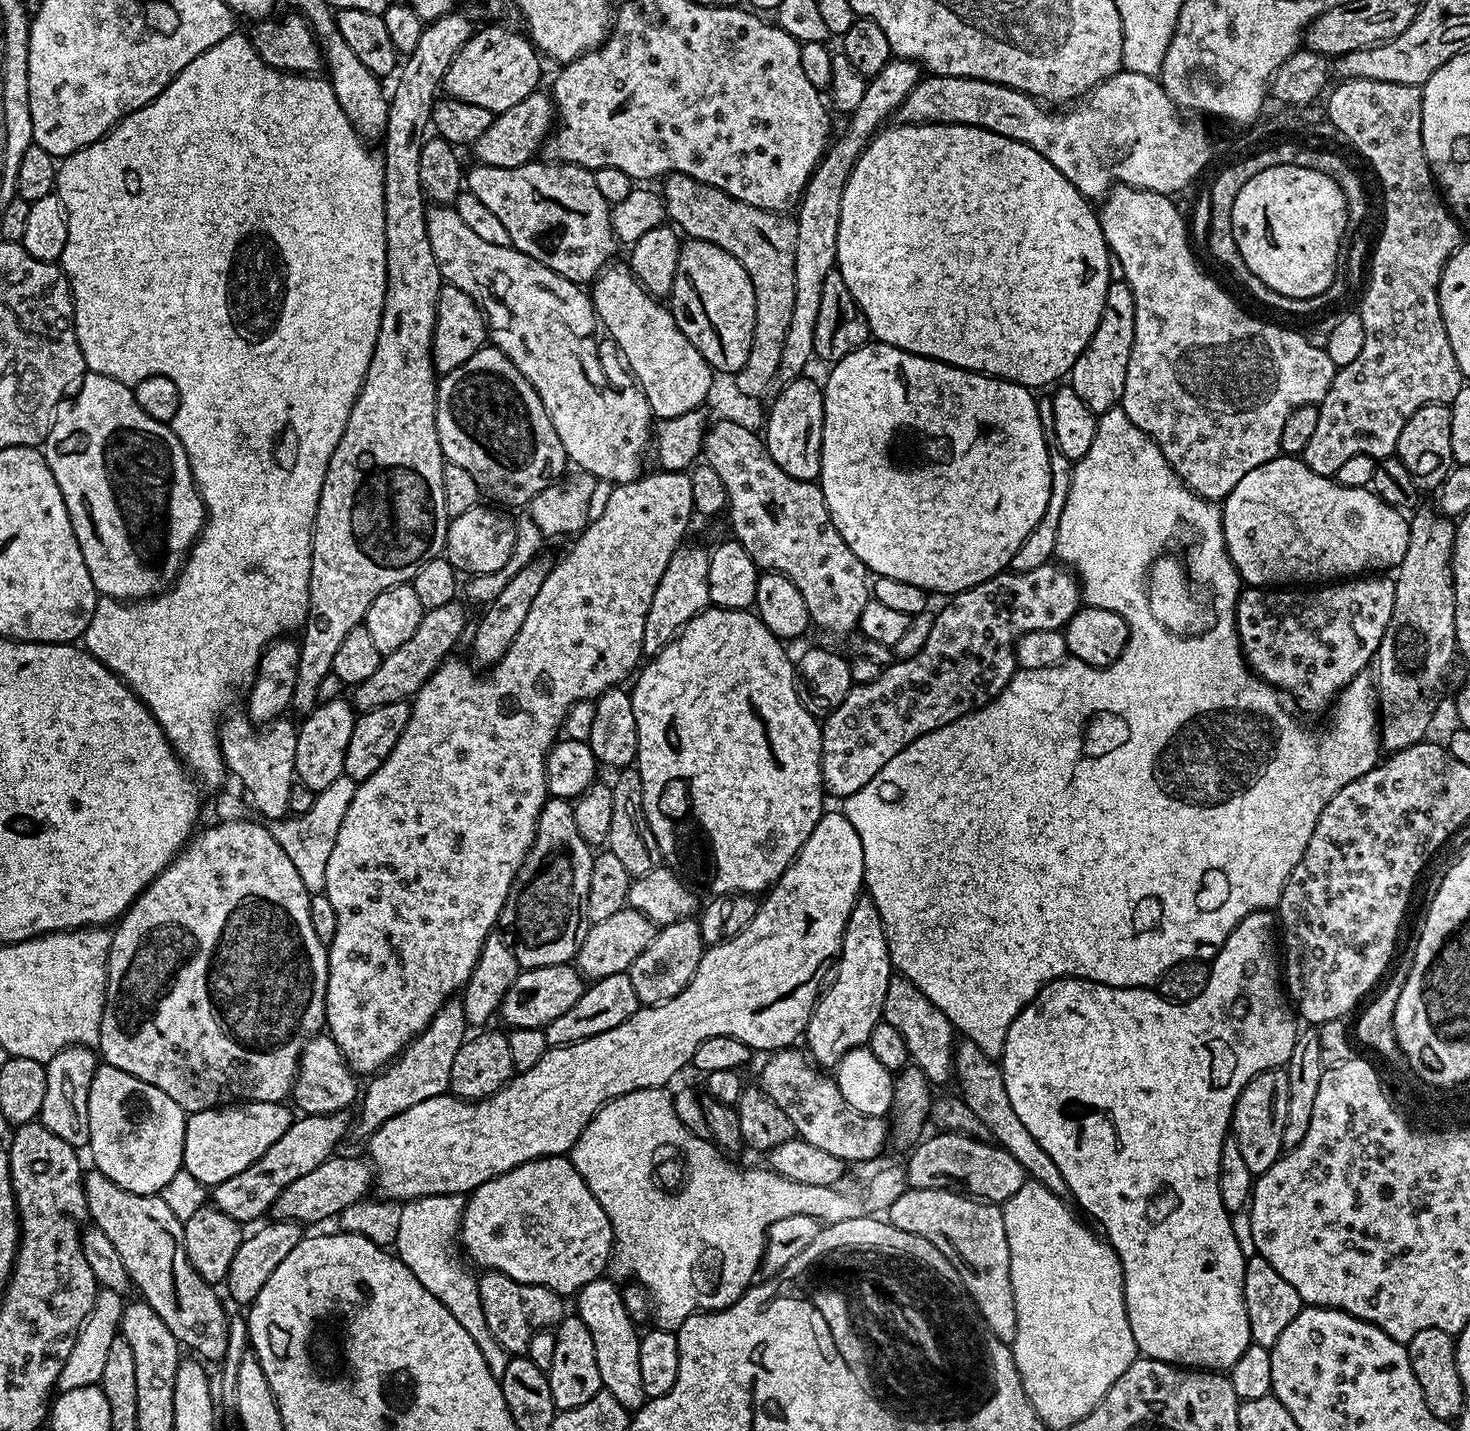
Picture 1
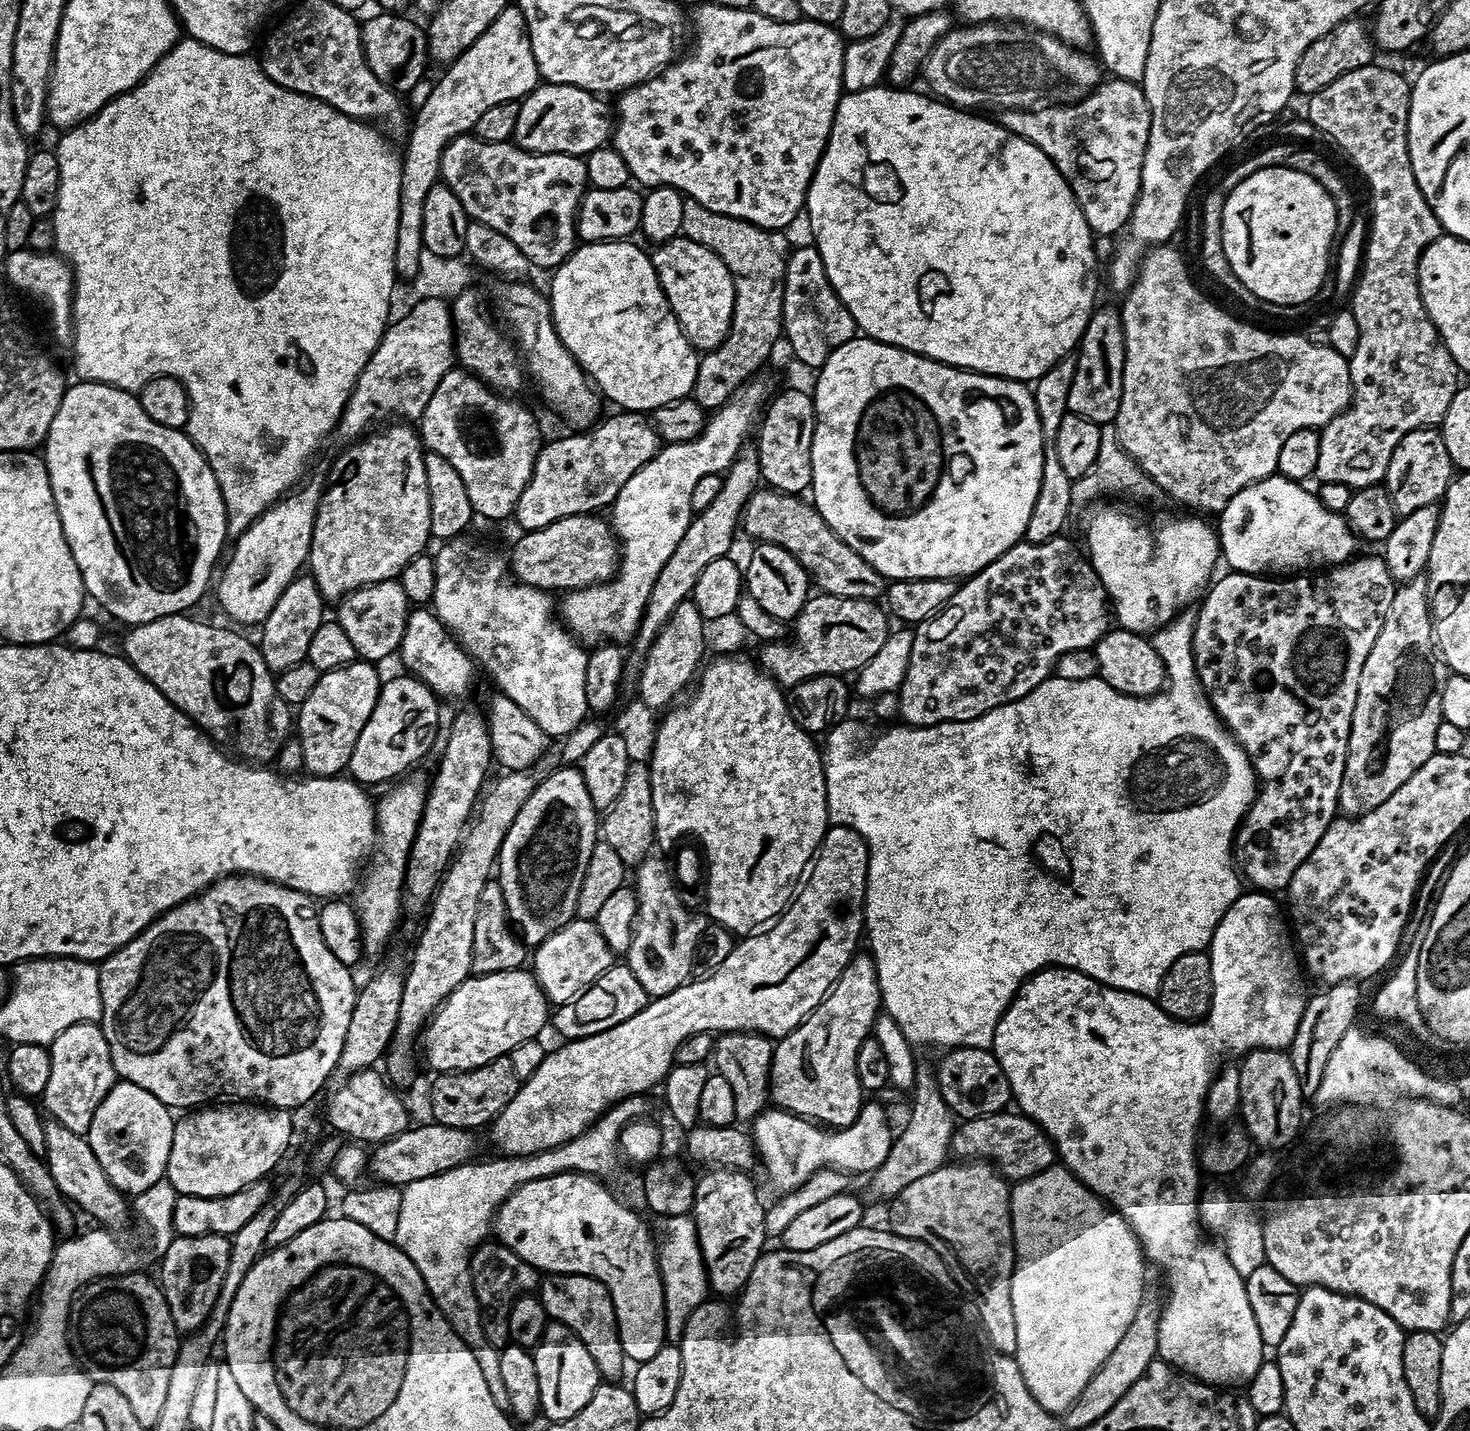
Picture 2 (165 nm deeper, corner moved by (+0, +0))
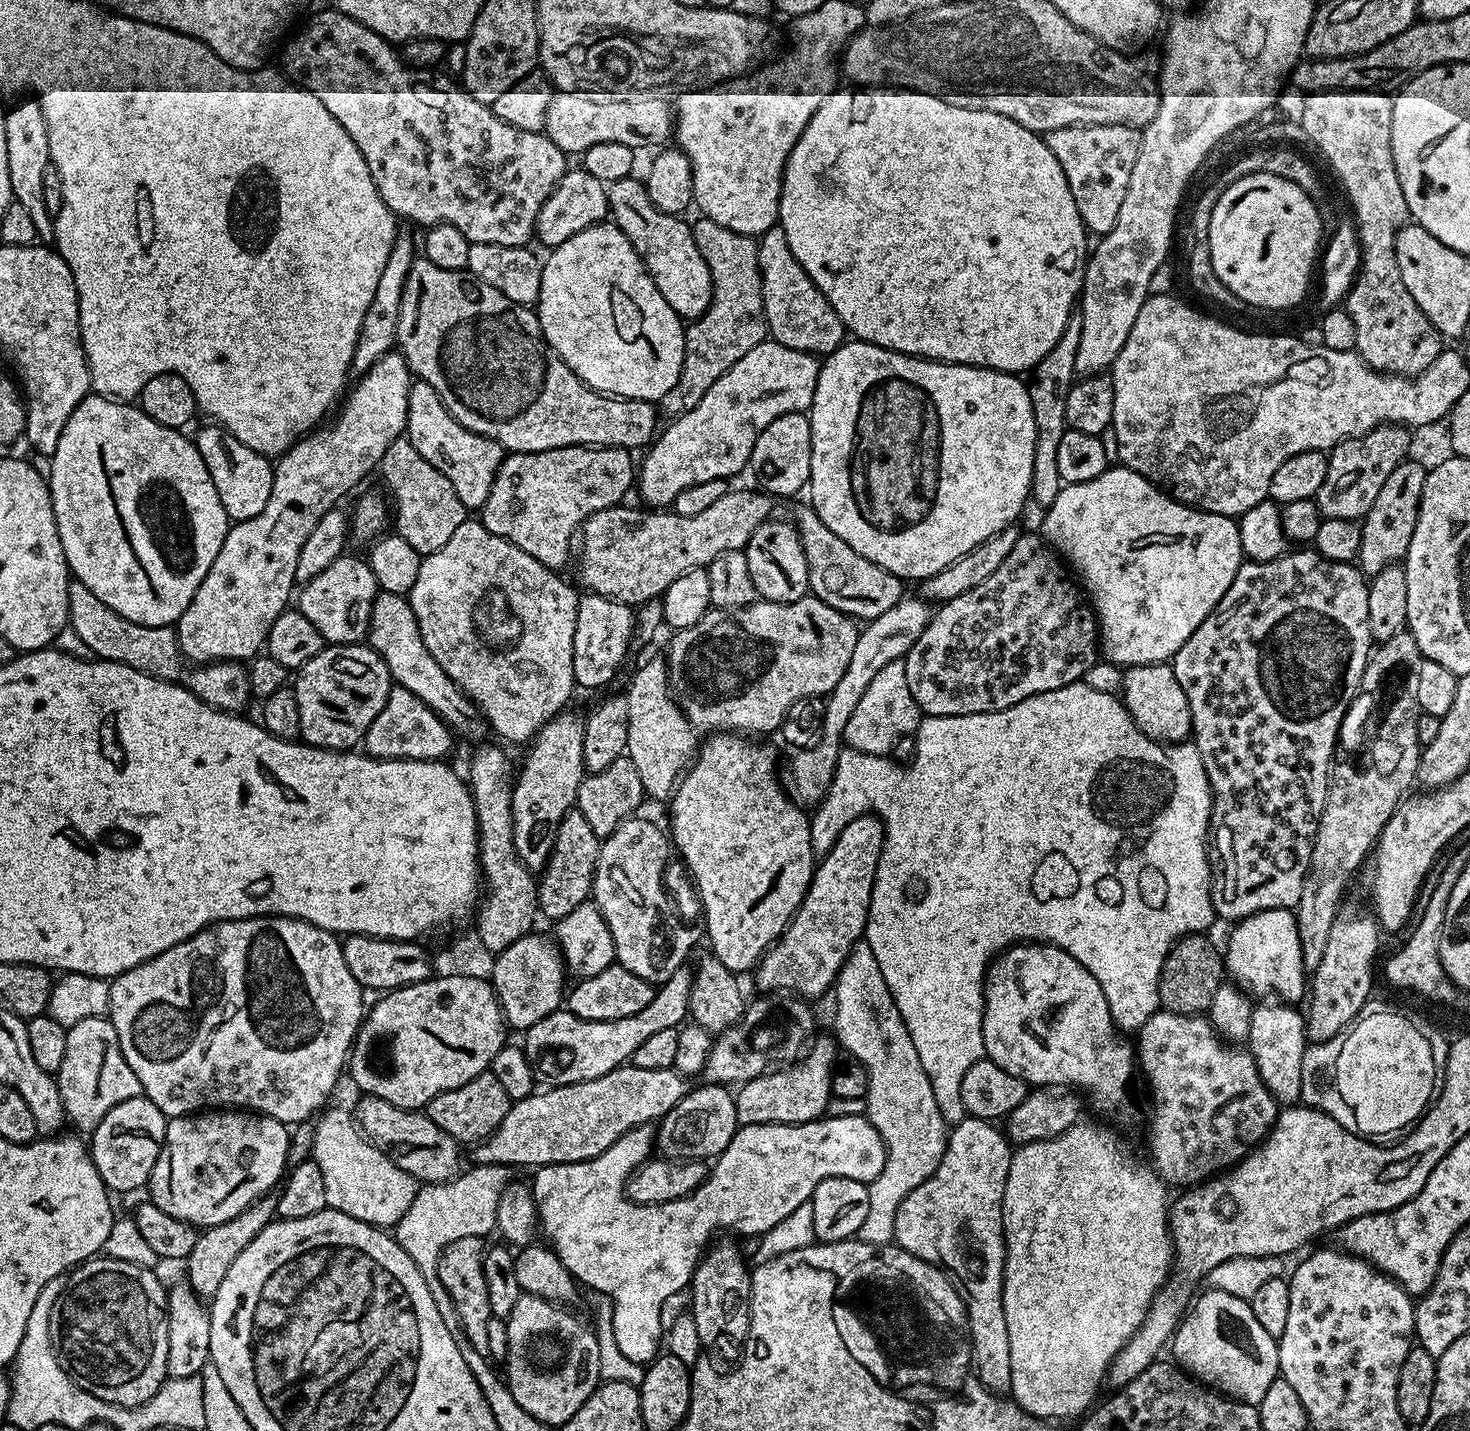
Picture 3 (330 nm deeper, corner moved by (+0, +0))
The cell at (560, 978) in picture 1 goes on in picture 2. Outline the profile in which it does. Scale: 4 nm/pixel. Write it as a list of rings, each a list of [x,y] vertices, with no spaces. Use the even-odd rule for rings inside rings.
[[[523,967],[502,970],[501,972],[486,972],[473,974],[465,978],[444,999],[443,1004],[432,1014],[432,1019],[424,1025],[422,1033],[422,1048],[424,1044],[424,1060],[433,1068],[433,1073],[465,1072],[474,1070],[478,1066],[486,1066],[486,1062],[494,1062],[499,1056],[507,1056],[527,1040],[537,1039],[544,1024],[550,1020],[550,1005],[544,997],[539,982],[531,971]]]

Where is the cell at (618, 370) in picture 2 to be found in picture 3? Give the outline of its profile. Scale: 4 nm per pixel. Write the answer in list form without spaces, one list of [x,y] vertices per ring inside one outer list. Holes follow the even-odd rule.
[[[611,222],[595,224],[574,238],[566,238],[562,246],[551,249],[542,264],[540,299],[534,311],[542,326],[544,341],[561,358],[570,358],[562,348],[562,334],[566,334],[568,314],[590,314],[596,306],[626,308],[632,316],[632,358],[622,380],[594,380],[585,385],[606,396],[618,396],[621,400],[650,400],[660,402],[667,392],[675,393],[680,383],[682,358],[684,357],[684,330],[682,318],[662,298],[662,290],[646,270],[644,261],[630,246],[626,234]]]

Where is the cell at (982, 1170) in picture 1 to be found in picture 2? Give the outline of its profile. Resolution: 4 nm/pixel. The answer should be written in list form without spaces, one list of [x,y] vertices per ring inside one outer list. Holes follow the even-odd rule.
[[[1019,1110],[995,1112],[972,1120],[961,1119],[953,1127],[950,1152],[960,1162],[991,1164],[1009,1182],[1030,1178],[1053,1167],[1058,1160],[1056,1147],[1050,1137]]]

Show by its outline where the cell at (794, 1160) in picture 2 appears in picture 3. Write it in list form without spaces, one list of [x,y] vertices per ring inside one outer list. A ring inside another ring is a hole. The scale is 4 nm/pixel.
[[[825,1115],[819,1120],[811,1120],[808,1124],[746,1124],[737,1127],[734,1138],[730,1138],[730,1146],[726,1146],[726,1150],[715,1157],[713,1164],[716,1165],[710,1168],[703,1182],[700,1183],[700,1187],[695,1188],[689,1196],[683,1196],[674,1202],[666,1202],[665,1204],[635,1204],[633,1200],[628,1199],[626,1191],[628,1179],[632,1172],[636,1171],[645,1160],[653,1155],[657,1140],[658,1132],[652,1124],[643,1124],[637,1128],[631,1128],[629,1132],[622,1134],[622,1138],[618,1138],[618,1142],[614,1142],[614,1146],[610,1146],[605,1152],[594,1158],[573,1164],[550,1164],[539,1169],[535,1173],[536,1188],[534,1184],[534,1199],[538,1205],[538,1228],[542,1236],[544,1232],[545,1237],[543,1236],[543,1239],[556,1253],[556,1257],[566,1266],[566,1270],[570,1270],[570,1274],[575,1276],[583,1287],[585,1284],[586,1287],[593,1288],[593,1293],[606,1296],[612,1301],[612,1329],[614,1330],[614,1342],[618,1342],[618,1350],[622,1350],[622,1354],[626,1354],[626,1358],[630,1358],[630,1362],[645,1366],[651,1364],[662,1352],[662,1337],[666,1332],[666,1320],[663,1320],[660,1315],[664,1312],[664,1303],[671,1296],[678,1295],[683,1288],[685,1291],[691,1285],[694,1270],[700,1265],[700,1257],[713,1243],[714,1237],[712,1235],[719,1228],[724,1232],[737,1232],[740,1238],[761,1237],[774,1226],[778,1226],[778,1222],[782,1222],[782,1218],[786,1218],[786,1214],[800,1212],[803,1209],[803,1204],[805,1207],[811,1201],[814,1190],[823,1180],[829,1180],[835,1176],[845,1176],[869,1185],[874,1178],[878,1178],[878,1174],[882,1174],[882,1166],[886,1166],[886,1148],[878,1130],[870,1123],[867,1115],[846,1118]]]

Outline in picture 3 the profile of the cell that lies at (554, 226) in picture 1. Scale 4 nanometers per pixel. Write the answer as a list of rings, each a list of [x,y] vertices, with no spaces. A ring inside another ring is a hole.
[[[335,10],[327,11],[310,17],[308,25],[301,32],[293,34],[292,41],[284,48],[285,69],[283,68],[283,71],[291,83],[299,84],[300,87],[312,92],[314,98],[318,98],[318,102],[322,102],[322,106],[326,106],[326,110],[330,110],[330,114],[334,114],[334,118],[338,118],[342,130],[346,130],[346,134],[350,134],[350,138],[354,138],[354,146],[358,146],[358,150],[362,150],[362,158],[366,158],[366,166],[370,166],[374,186],[378,186],[378,194],[382,198],[382,202],[386,202],[386,206],[392,211],[393,216],[397,218],[409,216],[414,223],[424,224],[423,226],[442,223],[458,226],[458,230],[462,230],[462,234],[468,239],[469,244],[525,247],[529,243],[528,239],[530,241],[533,239],[538,210],[542,210],[542,202],[546,202],[546,198],[550,198],[556,184],[564,177],[566,153],[558,146],[554,146],[554,142],[550,142],[550,138],[543,132],[518,130],[514,126],[502,122],[502,118],[498,118],[492,113],[489,105],[478,102],[457,81],[455,84],[450,77],[443,76],[440,70],[413,68],[411,64],[404,63],[401,53],[397,49],[395,52],[392,49],[395,47],[389,41],[379,36],[374,30],[362,26],[362,22]]]

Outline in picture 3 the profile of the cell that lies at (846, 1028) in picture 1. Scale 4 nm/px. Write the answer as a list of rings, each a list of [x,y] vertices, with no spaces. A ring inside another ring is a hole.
[[[831,1035],[819,1036],[807,1045],[799,1060],[735,1089],[737,1125],[808,1124],[827,1113],[828,1102],[833,1097],[830,1074],[838,1055],[838,1044]]]

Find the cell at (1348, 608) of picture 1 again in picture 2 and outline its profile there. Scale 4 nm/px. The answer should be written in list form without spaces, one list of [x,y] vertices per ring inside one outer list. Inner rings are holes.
[[[1357,555],[1344,564],[1335,565],[1327,570],[1317,571],[1315,574],[1288,574],[1283,578],[1272,576],[1251,576],[1245,572],[1225,571],[1220,581],[1217,579],[1203,593],[1204,605],[1200,613],[1195,613],[1192,626],[1192,659],[1196,664],[1194,675],[1200,680],[1200,687],[1207,696],[1212,709],[1220,718],[1220,723],[1232,733],[1232,737],[1241,744],[1252,768],[1256,771],[1258,787],[1256,797],[1248,812],[1242,817],[1239,828],[1236,829],[1232,841],[1232,858],[1241,877],[1248,880],[1253,889],[1276,894],[1287,889],[1290,878],[1294,878],[1294,870],[1310,858],[1310,850],[1318,846],[1318,838],[1326,834],[1333,820],[1337,819],[1340,806],[1340,791],[1342,790],[1342,774],[1346,766],[1348,753],[1348,739],[1352,729],[1352,715],[1354,714],[1355,695],[1358,694],[1358,678],[1362,673],[1362,666],[1366,662],[1366,654],[1370,654],[1370,646],[1374,646],[1374,638],[1378,638],[1378,630],[1382,630],[1382,622],[1386,618],[1386,610],[1390,610],[1390,602],[1394,602],[1394,594],[1398,584],[1392,579],[1387,569],[1383,555]]]

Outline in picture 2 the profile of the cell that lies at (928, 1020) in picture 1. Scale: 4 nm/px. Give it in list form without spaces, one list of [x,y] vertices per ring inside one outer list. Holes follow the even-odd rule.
[[[961,1045],[947,1051],[939,1066],[936,1066],[936,1085],[949,1111],[957,1119],[972,1120],[986,1114],[1003,1112],[1012,1100],[1010,1082],[998,1062],[998,1058],[987,1047]]]

